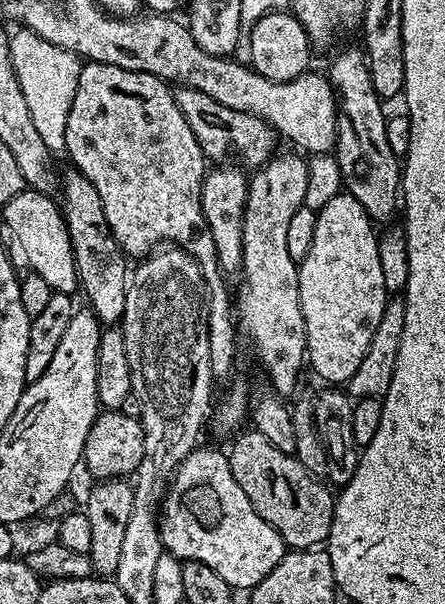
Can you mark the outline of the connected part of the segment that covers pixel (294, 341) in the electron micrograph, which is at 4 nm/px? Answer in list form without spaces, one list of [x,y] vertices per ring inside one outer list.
[[[289,150],[283,151],[281,154],[271,156],[270,161],[262,165],[249,177],[248,187],[246,190],[246,209],[244,210],[244,226],[242,227],[242,266],[240,269],[240,277],[242,276],[242,285],[239,286],[238,292],[236,288],[236,324],[244,335],[250,339],[250,344],[254,347],[254,356],[262,363],[262,368],[266,371],[266,376],[270,379],[270,384],[275,388],[277,395],[282,398],[286,396],[293,397],[295,395],[294,387],[298,384],[298,379],[302,376],[302,368],[304,372],[304,365],[307,363],[306,358],[306,327],[304,326],[304,314],[300,306],[300,294],[298,293],[298,264],[288,255],[288,222],[292,218],[292,214],[296,214],[296,210],[303,208],[305,202],[305,190],[308,185],[308,170],[307,161],[303,159],[297,151]]]

